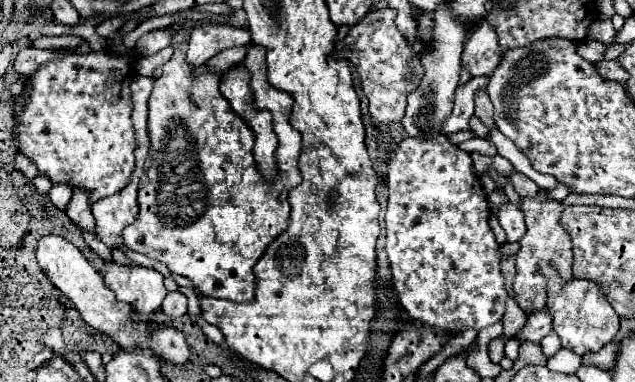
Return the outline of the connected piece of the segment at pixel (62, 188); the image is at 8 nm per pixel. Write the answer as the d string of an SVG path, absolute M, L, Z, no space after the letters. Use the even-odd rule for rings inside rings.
M57 184L57 186L53 186L51 192L49 192L49 198L51 198L51 202L55 204L55 208L65 210L67 204L69 204L69 200L71 200L71 186L67 186L67 184Z

